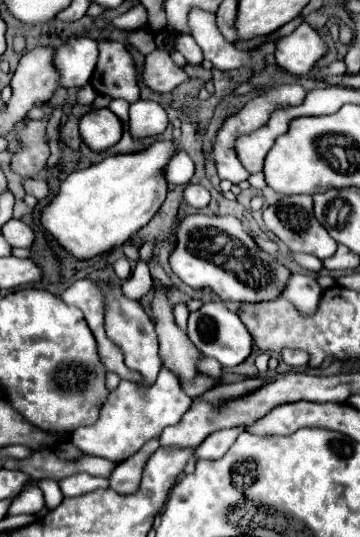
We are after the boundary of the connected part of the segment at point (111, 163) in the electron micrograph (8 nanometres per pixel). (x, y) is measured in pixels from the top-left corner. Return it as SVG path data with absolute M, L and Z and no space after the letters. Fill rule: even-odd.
M156 142L144 152L108 156L100 164L72 172L42 210L40 224L76 260L90 260L122 246L162 206L168 184L160 176L160 168L174 154L176 146L172 142Z

